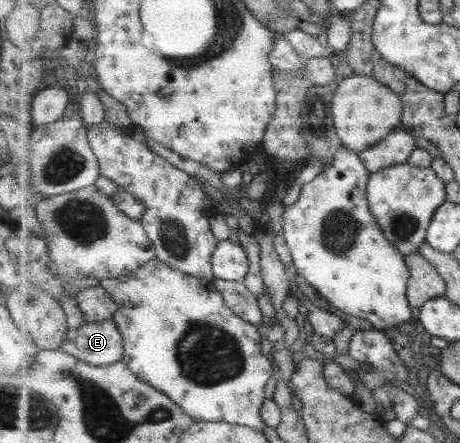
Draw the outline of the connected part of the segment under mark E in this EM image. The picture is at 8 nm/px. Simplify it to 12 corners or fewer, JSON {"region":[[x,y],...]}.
{"region":[[113,320],[69,331],[62,351],[98,366],[120,362],[124,335]]}

